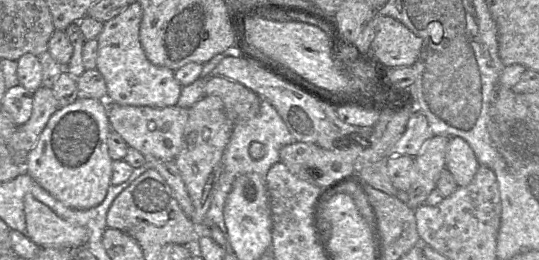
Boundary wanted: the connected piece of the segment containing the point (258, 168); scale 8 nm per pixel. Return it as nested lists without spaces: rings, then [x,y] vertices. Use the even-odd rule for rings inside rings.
[[[261,99],[260,110],[257,116],[246,122],[238,122],[237,124],[234,124],[230,141],[224,150],[218,167],[218,175],[213,183],[212,202],[210,208],[207,211],[201,226],[196,226],[200,231],[200,236],[209,236],[209,228],[211,226],[219,227],[219,229],[227,235],[223,211],[226,198],[232,189],[234,180],[238,176],[247,173],[257,173],[261,177],[265,178],[271,166],[280,162],[280,149],[285,145],[293,144],[295,142],[295,138],[289,132],[283,119],[266,99]],[[253,142],[259,142],[263,146],[264,156],[259,160],[254,160],[250,156],[249,148]]]

